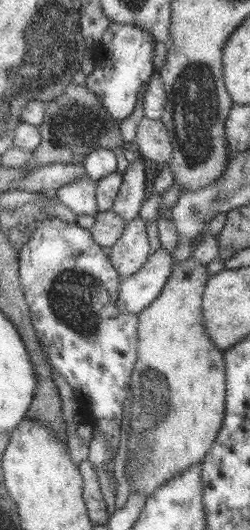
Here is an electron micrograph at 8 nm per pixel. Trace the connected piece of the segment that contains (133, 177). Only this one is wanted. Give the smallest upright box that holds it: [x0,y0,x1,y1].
[111,155,146,224]

